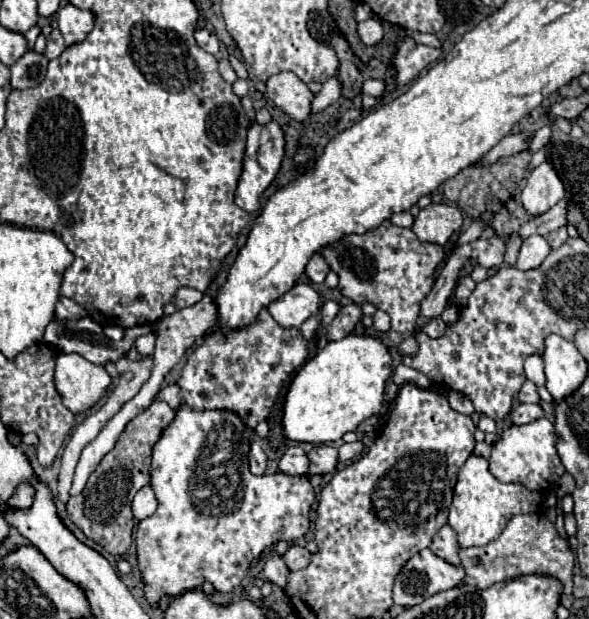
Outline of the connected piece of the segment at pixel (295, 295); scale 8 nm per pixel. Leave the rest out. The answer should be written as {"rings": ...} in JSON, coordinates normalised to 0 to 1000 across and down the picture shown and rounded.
{"rings":[[[504,457],[477,483],[457,489],[460,512],[484,532],[511,528],[518,515],[535,509],[545,496],[538,470],[521,457]]]}

